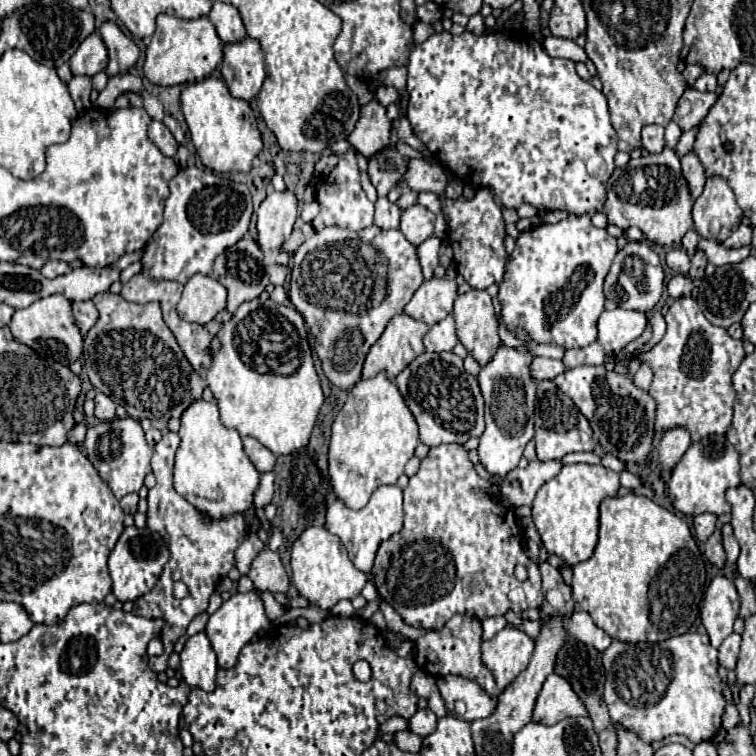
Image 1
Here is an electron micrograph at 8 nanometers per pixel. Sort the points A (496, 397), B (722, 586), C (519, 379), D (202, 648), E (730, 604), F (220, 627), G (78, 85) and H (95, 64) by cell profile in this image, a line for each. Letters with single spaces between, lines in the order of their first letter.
A C
B E
D
F
G
H

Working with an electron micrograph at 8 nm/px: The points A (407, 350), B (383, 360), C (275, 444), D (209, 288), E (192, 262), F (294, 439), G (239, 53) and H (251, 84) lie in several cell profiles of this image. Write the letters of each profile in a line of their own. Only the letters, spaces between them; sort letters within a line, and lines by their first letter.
A B
C F
D
E
G H

